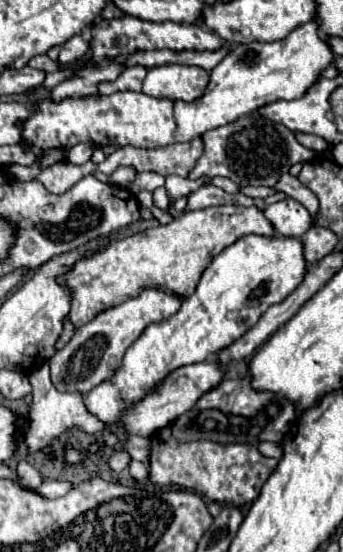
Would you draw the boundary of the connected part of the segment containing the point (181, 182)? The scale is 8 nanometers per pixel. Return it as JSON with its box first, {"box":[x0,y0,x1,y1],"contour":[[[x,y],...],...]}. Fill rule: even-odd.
{"box":[164,175,208,201],"contour":[[[168,175],[164,187],[166,187],[166,191],[168,191],[168,197],[170,197],[172,201],[176,201],[176,199],[180,199],[180,197],[196,191],[198,187],[202,187],[206,181],[208,181],[208,177],[192,181],[192,179],[182,179],[182,177],[178,177],[178,175]]]}

